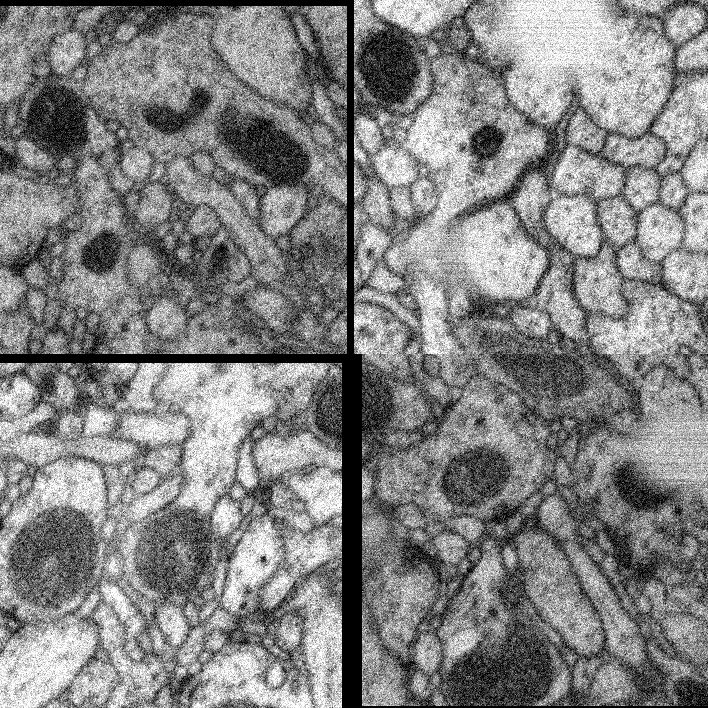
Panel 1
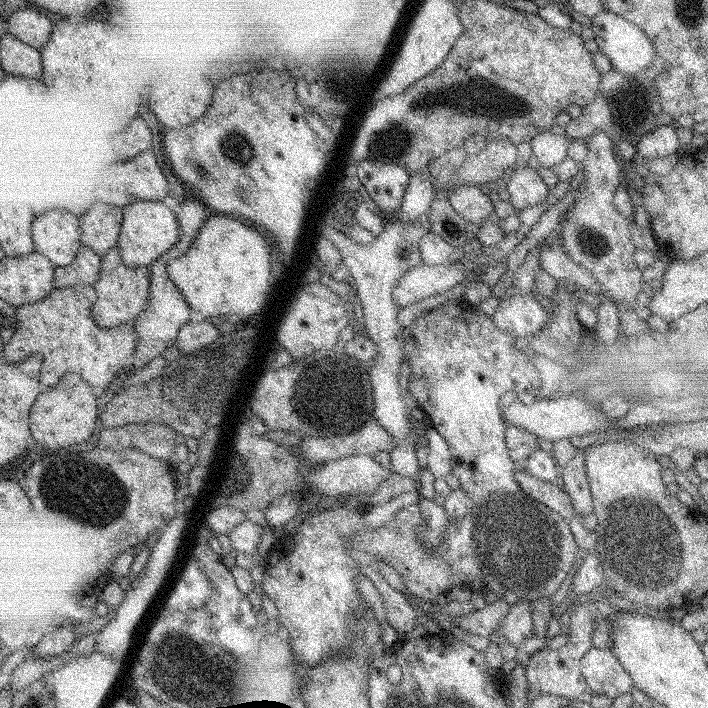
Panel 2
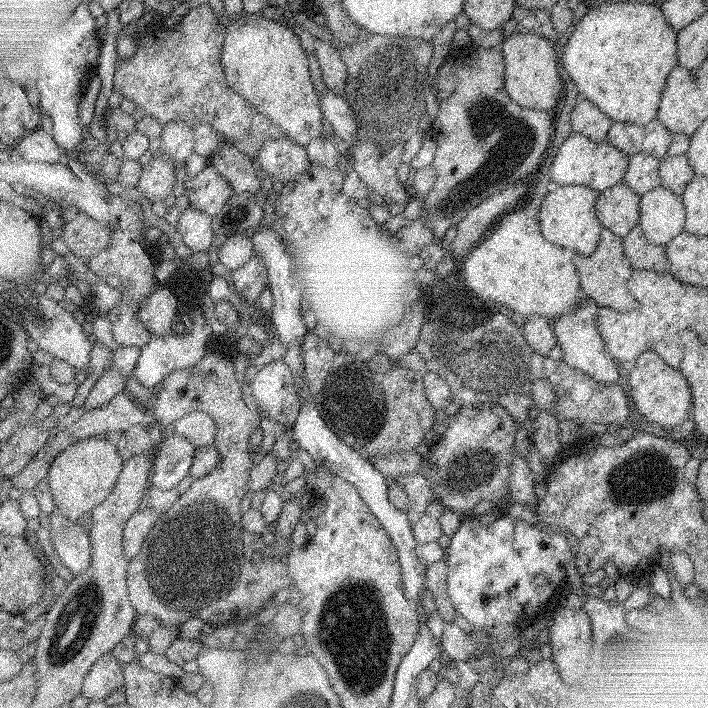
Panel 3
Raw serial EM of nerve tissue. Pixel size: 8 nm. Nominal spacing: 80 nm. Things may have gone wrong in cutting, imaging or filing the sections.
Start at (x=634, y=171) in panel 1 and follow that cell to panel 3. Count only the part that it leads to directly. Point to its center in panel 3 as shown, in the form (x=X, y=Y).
(x=642, y=175)

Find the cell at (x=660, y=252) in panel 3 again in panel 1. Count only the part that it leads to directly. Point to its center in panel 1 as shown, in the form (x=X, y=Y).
(x=632, y=265)

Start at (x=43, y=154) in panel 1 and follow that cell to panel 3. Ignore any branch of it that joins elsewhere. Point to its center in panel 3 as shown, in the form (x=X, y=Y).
(x=41, y=147)

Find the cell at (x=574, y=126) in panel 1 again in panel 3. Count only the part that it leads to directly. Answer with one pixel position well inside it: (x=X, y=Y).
(x=588, y=120)

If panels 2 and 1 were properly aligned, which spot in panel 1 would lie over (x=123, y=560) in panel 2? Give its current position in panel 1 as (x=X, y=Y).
(x=613, y=548)

